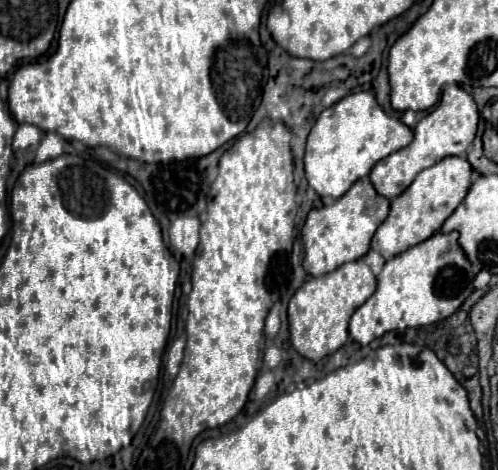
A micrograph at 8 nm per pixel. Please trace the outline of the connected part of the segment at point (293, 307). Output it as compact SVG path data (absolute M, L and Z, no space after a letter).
M362 260L348 262L338 270L306 280L288 304L290 342L298 354L308 360L322 360L342 348L348 340L348 322L356 308L360 308L376 290L376 276Z

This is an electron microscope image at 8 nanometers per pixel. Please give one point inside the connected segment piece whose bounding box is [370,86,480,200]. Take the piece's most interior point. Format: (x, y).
(449, 129)

